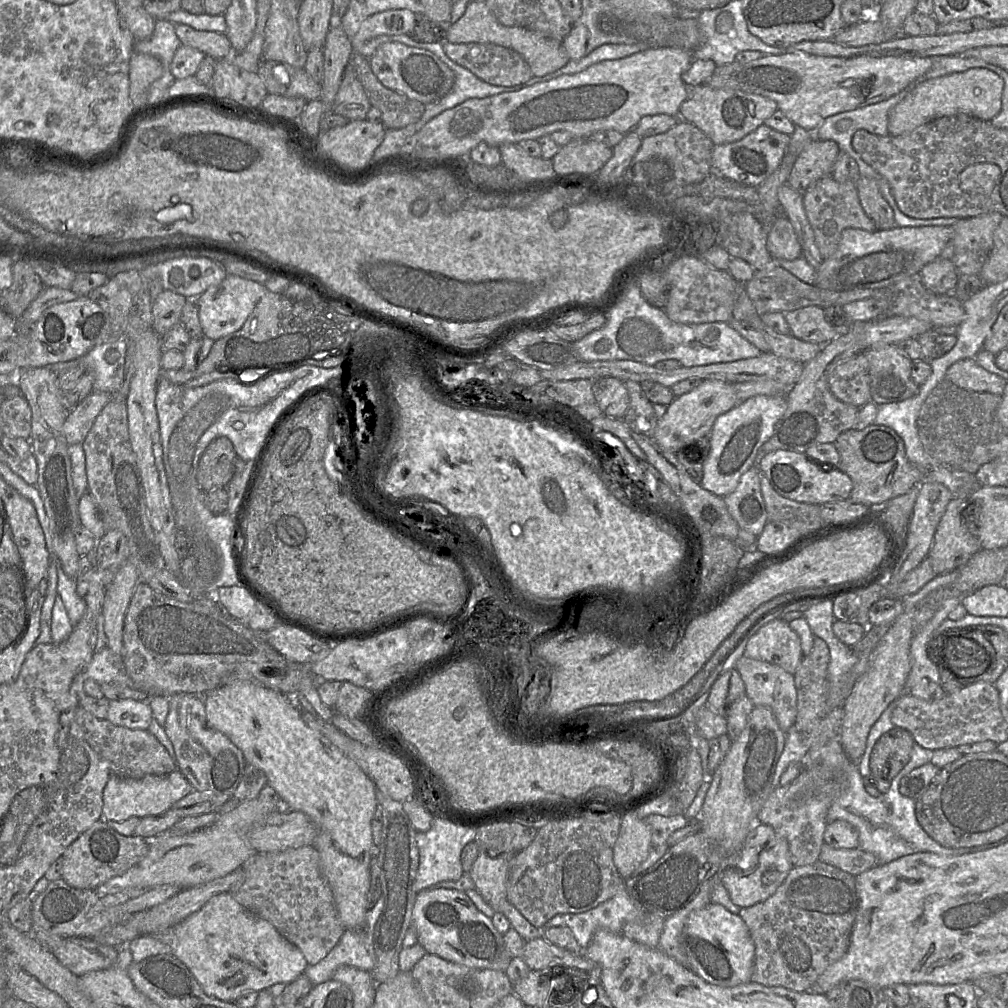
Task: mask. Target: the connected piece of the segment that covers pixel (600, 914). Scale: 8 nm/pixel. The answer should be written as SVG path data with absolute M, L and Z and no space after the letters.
M624 890L597 907L583 913L557 914L549 920L544 928L568 927L571 929L578 945L584 949L593 935L600 929L622 933L626 923L642 916L654 916L641 911Z

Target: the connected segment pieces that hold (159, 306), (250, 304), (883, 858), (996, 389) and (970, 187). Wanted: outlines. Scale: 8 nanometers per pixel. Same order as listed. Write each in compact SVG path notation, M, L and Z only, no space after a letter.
M163 290L153 301L153 329L161 337L180 323L182 309L187 298L178 293Z
M227 275L221 283L209 287L196 298L203 336L216 341L238 331L265 292L264 284L234 275Z
M894 702L890 703L883 714L872 726L868 739L867 748L857 764L850 764L848 767L847 786L844 792L835 800L827 812L827 822L844 820L853 825L859 834L858 848L872 853L878 864L887 864L902 856L918 852L932 852L941 856L960 856L971 853L968 848L943 847L933 840L920 826L916 818L916 800L903 796L899 791L900 781L912 770L931 762L934 751L923 748L915 743L911 758L906 766L891 781L889 790L879 797L870 796L864 785L864 778L871 776L870 758L877 740L895 726L891 717L894 709Z
M963 359L953 363L946 371L945 380L966 390L989 392L999 396L1002 396L1007 383L1007 379L985 370L975 359Z
M990 163L967 167L959 177L960 188L969 194L989 195L998 178L1000 168Z

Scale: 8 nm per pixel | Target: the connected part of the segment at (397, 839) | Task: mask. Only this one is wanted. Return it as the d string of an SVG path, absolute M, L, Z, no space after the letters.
M376 789L377 804L382 808L382 838L379 846L374 845L374 858L370 866L370 886L367 894L368 911L361 928L346 930L338 944L315 965L307 965L305 975L313 987L333 979L334 973L342 966L351 966L370 972L374 982L385 983L400 972L398 970L398 956L402 949L402 942L408 928L411 926L412 911L417 893L413 890L413 883L417 875L419 864L419 852L416 844L416 830L414 829L403 806L388 795Z

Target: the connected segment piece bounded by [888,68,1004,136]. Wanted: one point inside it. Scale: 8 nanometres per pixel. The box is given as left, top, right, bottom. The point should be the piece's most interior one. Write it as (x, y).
(977, 92)

